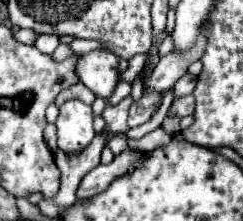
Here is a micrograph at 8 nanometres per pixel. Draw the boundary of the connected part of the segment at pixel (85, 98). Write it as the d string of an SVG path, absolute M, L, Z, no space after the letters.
M79 82L79 84L75 84L73 88L63 90L63 92L55 98L55 104L57 104L57 106L61 106L63 102L67 102L67 100L71 100L71 98L77 98L77 100L81 100L81 102L85 102L85 104L93 104L95 94L93 94L87 86L83 86L83 84Z

